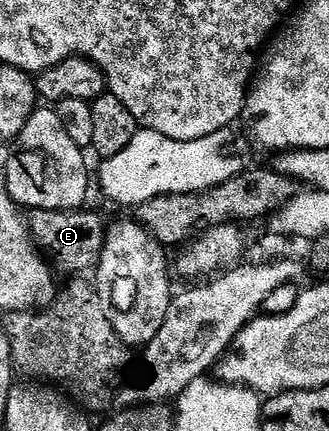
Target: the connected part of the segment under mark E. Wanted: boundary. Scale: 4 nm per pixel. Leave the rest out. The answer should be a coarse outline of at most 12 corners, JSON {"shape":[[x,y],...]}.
{"shape":[[90,208],[29,210],[27,229],[58,271],[92,271],[107,222]]}

